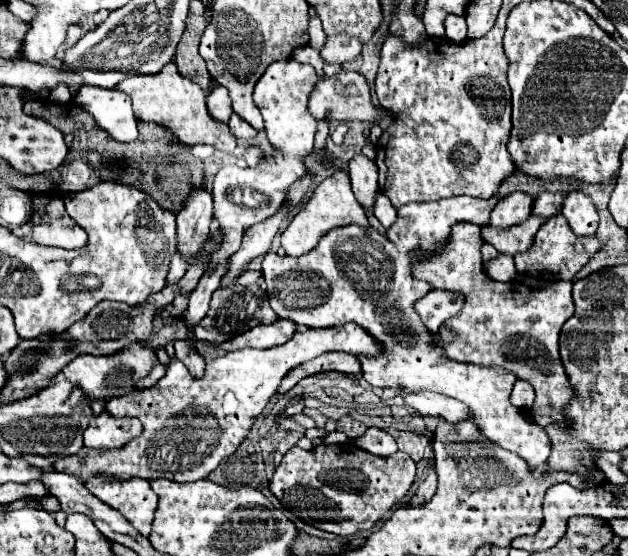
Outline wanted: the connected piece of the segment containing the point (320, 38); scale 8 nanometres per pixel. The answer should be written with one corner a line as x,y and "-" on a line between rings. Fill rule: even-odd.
313,17
313,19
311,19
311,23
309,23
309,35
311,35
309,45
311,45
313,49
321,49
321,47
325,45
327,35
325,35
325,31
323,31
323,27
321,27
319,17

